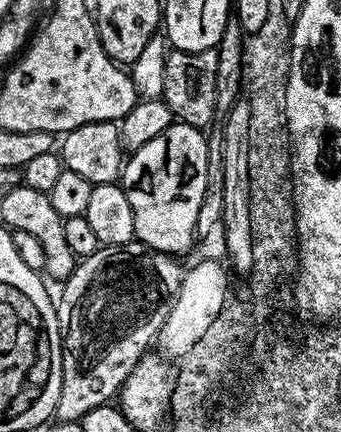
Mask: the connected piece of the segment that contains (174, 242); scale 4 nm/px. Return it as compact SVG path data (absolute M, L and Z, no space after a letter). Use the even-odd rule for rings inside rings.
M174 121L167 130L159 133L159 137L147 141L147 145L132 152L124 164L119 185L127 193L127 201L131 201L135 217L133 234L150 251L162 251L164 255L181 257L195 240L200 211L197 205L205 182L205 145L202 143L205 136L200 128Z

